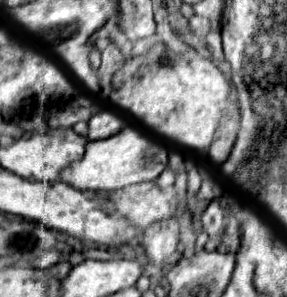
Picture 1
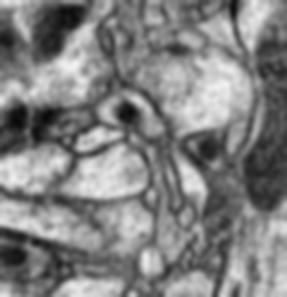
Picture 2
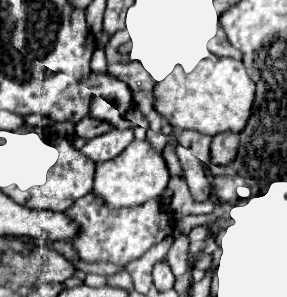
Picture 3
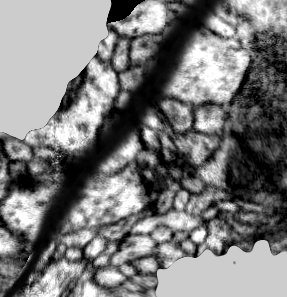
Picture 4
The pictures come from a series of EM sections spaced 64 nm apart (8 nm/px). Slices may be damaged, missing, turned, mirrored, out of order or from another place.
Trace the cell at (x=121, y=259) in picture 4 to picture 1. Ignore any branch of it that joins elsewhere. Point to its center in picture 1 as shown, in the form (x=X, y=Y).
(x=160, y=242)

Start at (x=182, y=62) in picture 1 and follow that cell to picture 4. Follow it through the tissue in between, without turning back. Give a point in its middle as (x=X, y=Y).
(x=206, y=68)

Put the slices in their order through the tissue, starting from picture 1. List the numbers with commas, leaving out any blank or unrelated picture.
1, 2, 3, 4

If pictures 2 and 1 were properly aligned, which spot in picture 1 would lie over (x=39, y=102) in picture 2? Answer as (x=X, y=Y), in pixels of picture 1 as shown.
(x=52, y=88)

